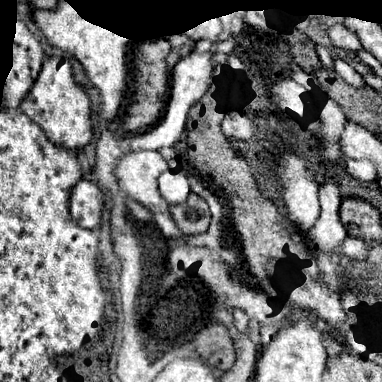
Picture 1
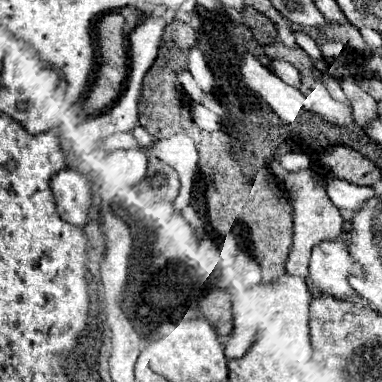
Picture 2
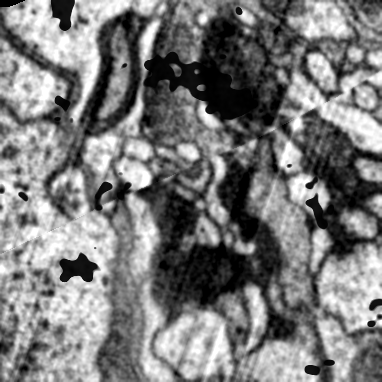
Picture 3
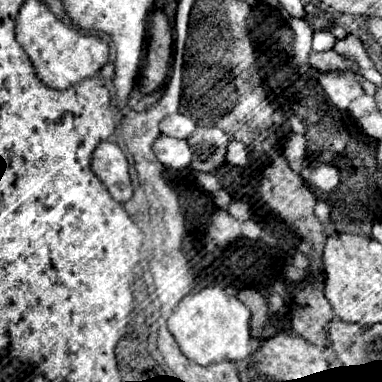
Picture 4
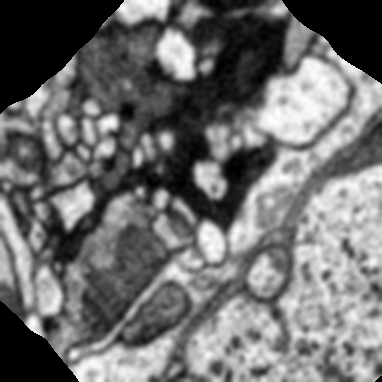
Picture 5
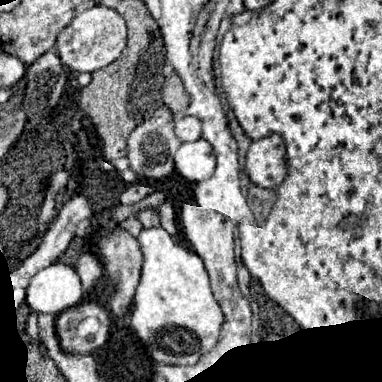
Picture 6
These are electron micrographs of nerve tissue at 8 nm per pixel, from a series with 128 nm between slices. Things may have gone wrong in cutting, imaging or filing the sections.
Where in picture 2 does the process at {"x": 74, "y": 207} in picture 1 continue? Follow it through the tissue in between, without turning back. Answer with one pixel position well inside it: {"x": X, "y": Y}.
{"x": 73, "y": 193}

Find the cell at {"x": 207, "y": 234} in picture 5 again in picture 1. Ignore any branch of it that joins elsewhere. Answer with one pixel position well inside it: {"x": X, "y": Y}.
{"x": 175, "y": 188}

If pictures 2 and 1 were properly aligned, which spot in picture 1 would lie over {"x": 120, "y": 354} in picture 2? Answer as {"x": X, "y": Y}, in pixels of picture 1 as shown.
{"x": 139, "y": 367}

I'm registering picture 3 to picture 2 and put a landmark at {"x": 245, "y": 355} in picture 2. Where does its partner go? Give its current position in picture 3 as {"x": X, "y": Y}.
{"x": 249, "y": 350}

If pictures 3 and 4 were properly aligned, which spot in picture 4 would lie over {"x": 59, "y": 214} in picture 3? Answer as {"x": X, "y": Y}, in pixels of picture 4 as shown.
{"x": 90, "y": 190}

